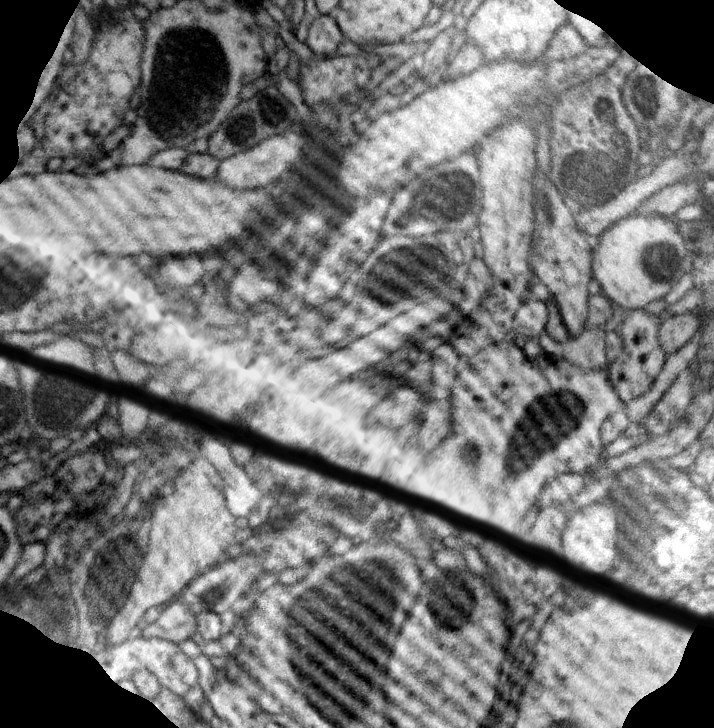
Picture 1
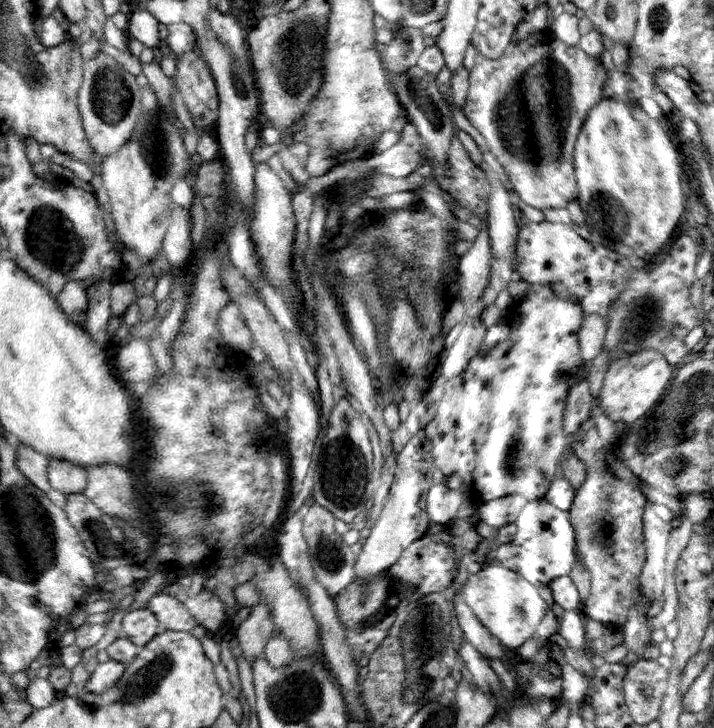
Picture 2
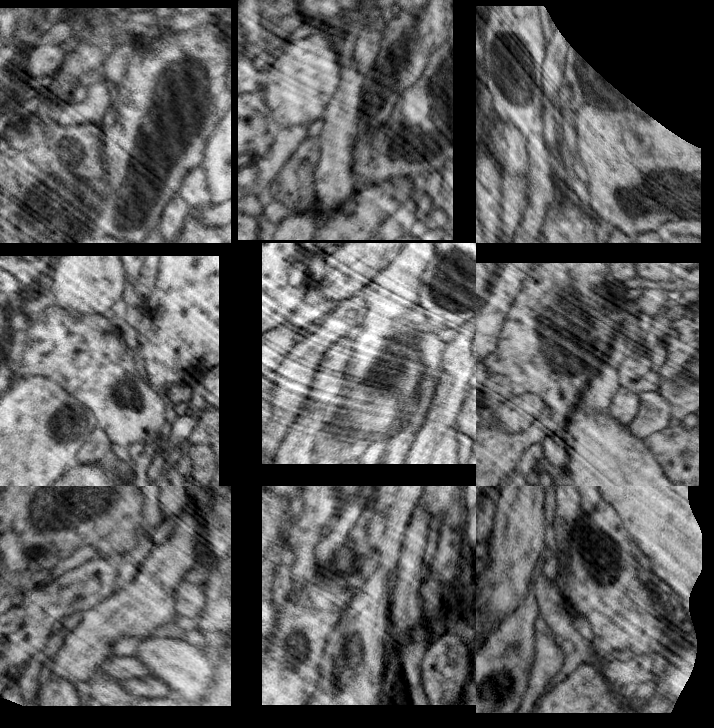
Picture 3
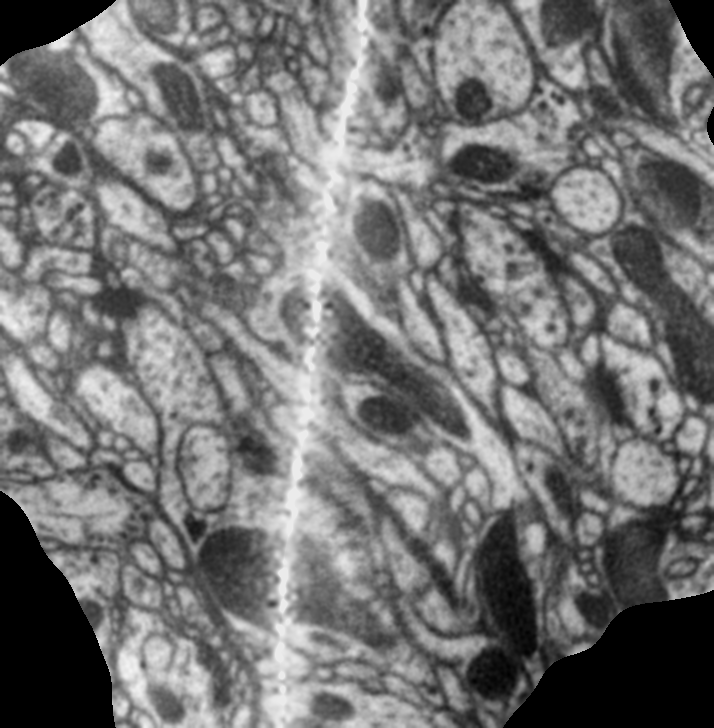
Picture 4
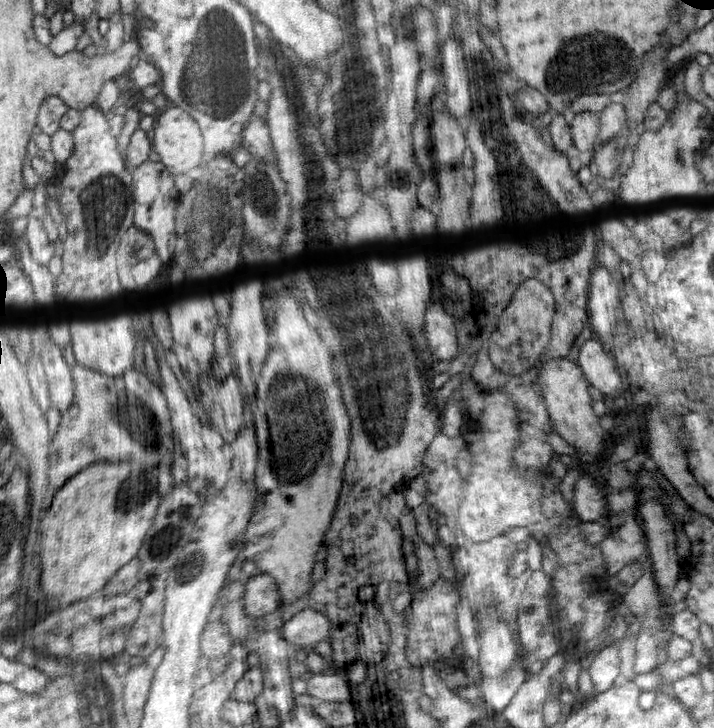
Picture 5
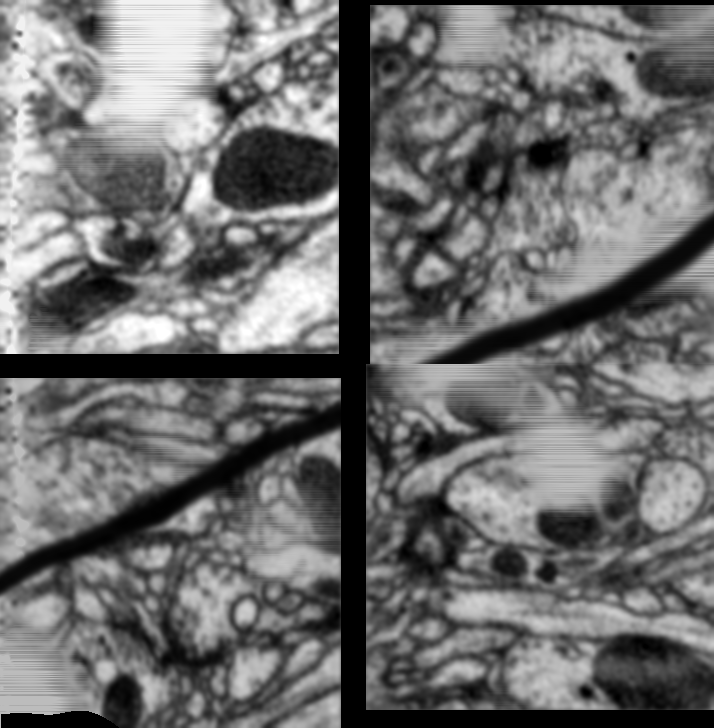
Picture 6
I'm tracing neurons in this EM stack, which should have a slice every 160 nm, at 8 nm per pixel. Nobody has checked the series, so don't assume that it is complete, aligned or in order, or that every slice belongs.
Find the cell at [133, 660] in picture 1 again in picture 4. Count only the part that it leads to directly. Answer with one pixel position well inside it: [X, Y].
[218, 61]

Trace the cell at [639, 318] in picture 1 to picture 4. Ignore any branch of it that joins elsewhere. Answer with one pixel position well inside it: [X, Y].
[631, 382]

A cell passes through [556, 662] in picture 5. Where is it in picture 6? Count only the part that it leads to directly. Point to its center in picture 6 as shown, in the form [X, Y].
[432, 269]

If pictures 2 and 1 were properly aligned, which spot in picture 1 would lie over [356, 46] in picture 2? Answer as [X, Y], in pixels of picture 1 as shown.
[153, 599]

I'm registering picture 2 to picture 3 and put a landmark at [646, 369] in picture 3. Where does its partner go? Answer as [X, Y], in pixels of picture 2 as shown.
[73, 516]

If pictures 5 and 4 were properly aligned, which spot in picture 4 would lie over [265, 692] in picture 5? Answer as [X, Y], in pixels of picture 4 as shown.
[268, 38]

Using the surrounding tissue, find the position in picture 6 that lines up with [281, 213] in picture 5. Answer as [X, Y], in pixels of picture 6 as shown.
[139, 260]

